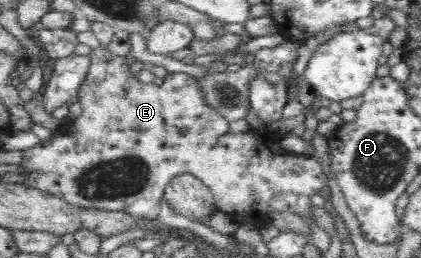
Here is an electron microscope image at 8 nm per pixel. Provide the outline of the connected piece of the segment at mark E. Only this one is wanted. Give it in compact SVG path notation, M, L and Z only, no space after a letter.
M99 46L98 48L92 48L90 56L90 69L88 69L88 75L82 83L82 87L78 89L78 95L76 99L81 103L82 114L74 121L70 123L70 127L66 127L66 131L62 131L62 134L55 133L55 136L51 141L41 141L31 147L30 149L23 151L23 158L21 161L22 167L24 167L26 179L23 181L23 185L31 187L32 189L39 189L44 193L55 195L60 199L63 199L70 205L76 207L91 207L92 209L102 209L106 211L126 212L132 217L156 219L159 211L160 204L165 194L166 186L170 183L173 177L180 174L190 172L190 174L196 176L202 180L206 186L212 191L214 196L215 211L224 212L234 218L240 224L256 224L260 229L268 226L271 223L271 218L268 216L270 211L279 212L291 212L296 213L300 217L308 216L312 218L310 213L310 197L315 193L319 194L320 190L326 186L327 176L322 170L322 165L318 162L317 157L312 157L306 154L294 154L289 153L279 144L279 140L283 133L279 131L272 131L268 128L264 131L255 131L254 129L248 129L248 131L240 133L230 133L229 122L221 115L220 112L214 110L212 106L206 104L206 98L204 98L204 92L200 90L198 82L194 80L194 76L183 72L169 72L164 78L161 85L158 84L143 84L138 80L136 75L133 75L128 69L130 65L126 64L125 57L118 57L106 47Z

